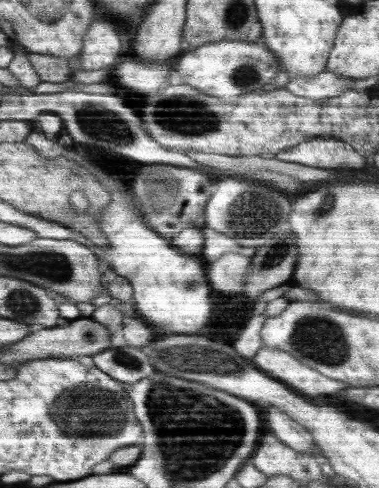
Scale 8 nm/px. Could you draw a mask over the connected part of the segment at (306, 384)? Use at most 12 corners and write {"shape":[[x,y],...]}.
{"shape":[[262,346],[252,364],[305,398],[336,394],[342,383],[298,358]]}

